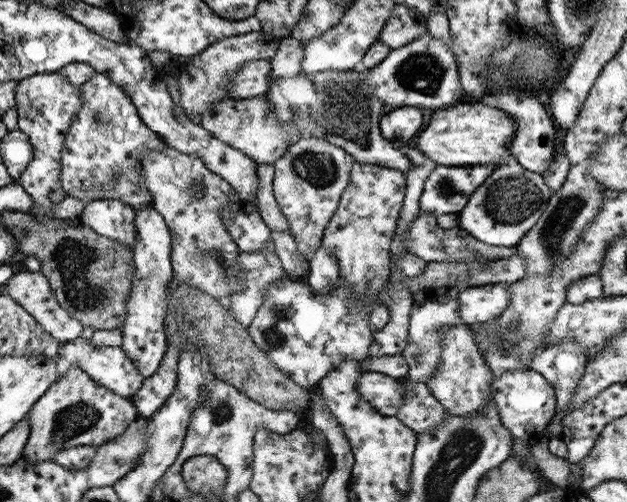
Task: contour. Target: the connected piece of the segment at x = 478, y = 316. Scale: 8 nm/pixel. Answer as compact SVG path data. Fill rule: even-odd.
M486 284L461 289L458 293L461 323L469 326L495 319L510 304L508 286Z

